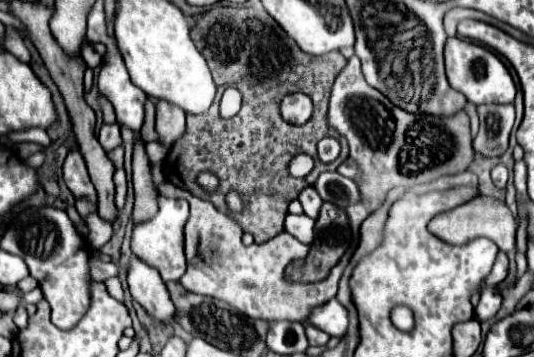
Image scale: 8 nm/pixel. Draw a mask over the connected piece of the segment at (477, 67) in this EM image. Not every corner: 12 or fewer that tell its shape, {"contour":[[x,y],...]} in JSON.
{"contour":[[448,37],[448,83],[474,105],[512,103],[516,85],[486,47]]}

